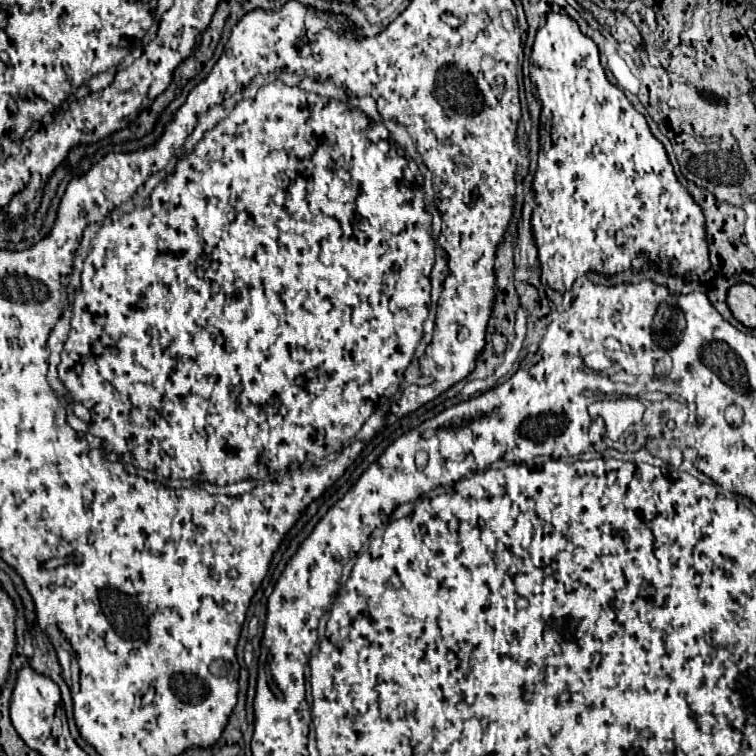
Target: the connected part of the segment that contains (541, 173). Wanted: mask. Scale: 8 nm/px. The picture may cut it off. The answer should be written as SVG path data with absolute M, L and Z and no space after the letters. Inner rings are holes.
M549 14L545 26L539 28L531 52L531 80L543 104L539 168L533 180L537 208L531 218L543 282L555 290L569 290L577 276L589 270L607 276L623 272L639 254L653 258L653 264L667 274L697 280L707 272L709 250L701 208L677 182L665 148L651 134L645 116L631 106L623 90L607 80L595 42L583 36L567 14ZM619 230L627 236L621 244L617 244Z

